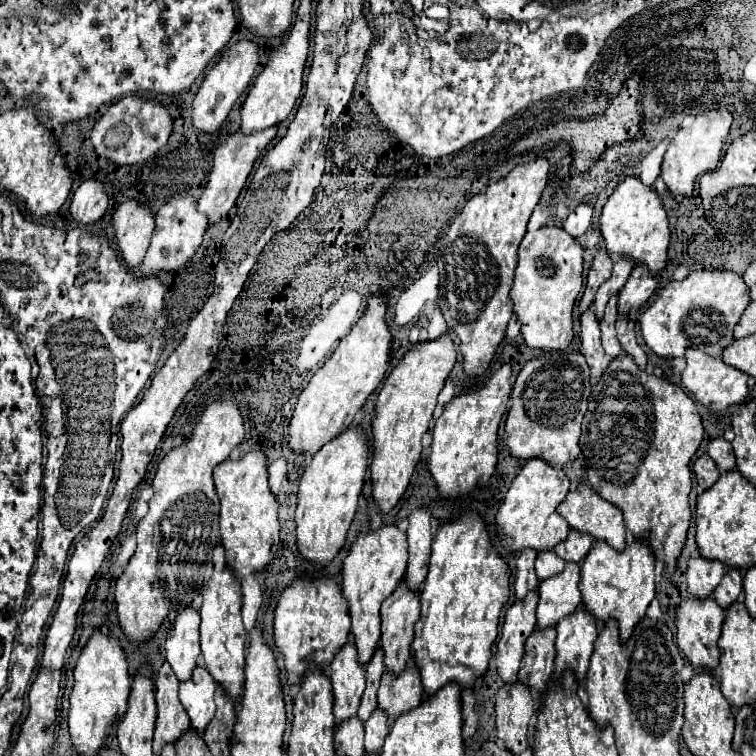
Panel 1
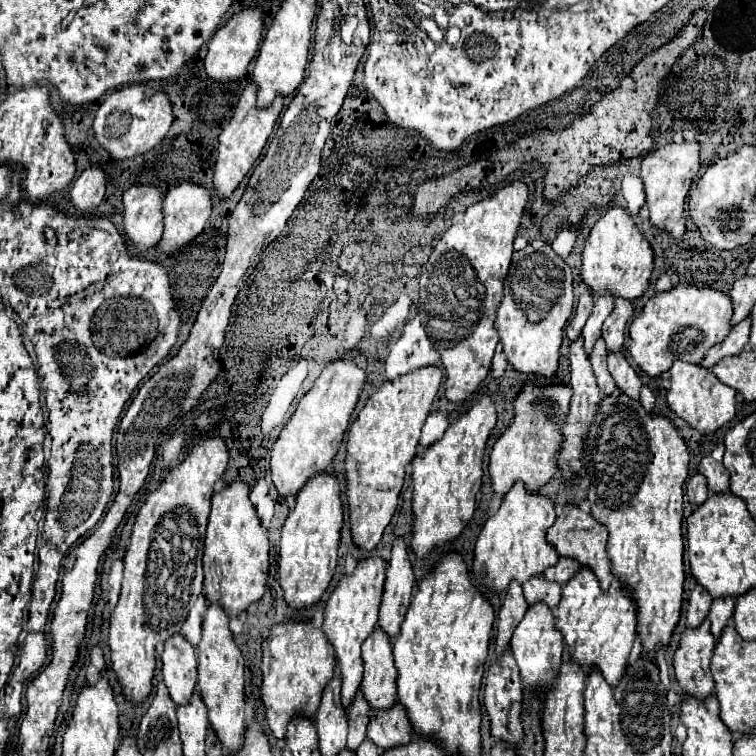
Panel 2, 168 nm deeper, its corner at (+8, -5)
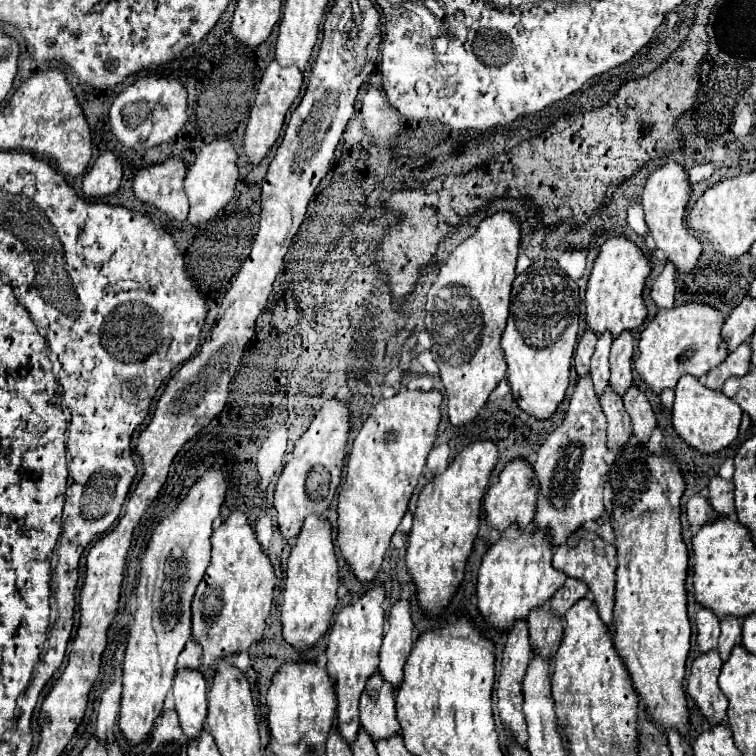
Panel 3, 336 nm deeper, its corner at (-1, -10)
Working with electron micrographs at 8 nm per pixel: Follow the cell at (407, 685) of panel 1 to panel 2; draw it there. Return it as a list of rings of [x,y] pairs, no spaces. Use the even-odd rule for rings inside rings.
[[[399,703],[391,711],[371,711],[367,725],[367,739],[371,739],[381,751],[407,745],[411,741],[411,725]]]

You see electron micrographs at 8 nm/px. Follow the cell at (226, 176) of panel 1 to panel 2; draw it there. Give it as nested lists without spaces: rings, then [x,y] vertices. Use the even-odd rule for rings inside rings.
[[[255,83],[245,85],[231,121],[219,135],[219,149],[217,149],[219,157],[213,175],[213,187],[219,193],[219,197],[229,197],[241,183],[241,179],[247,175],[247,171],[253,167],[253,163],[259,159],[281,109],[283,109],[283,97],[275,97],[275,101],[269,107],[263,109],[257,107],[257,85]]]

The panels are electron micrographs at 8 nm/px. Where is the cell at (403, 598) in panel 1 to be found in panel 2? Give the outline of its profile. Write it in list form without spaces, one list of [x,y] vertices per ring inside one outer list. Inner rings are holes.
[[[379,629],[373,631],[373,635],[363,643],[363,681],[361,681],[361,693],[369,707],[373,711],[385,711],[391,709],[395,703],[395,663],[393,663],[393,653],[391,653],[391,643],[387,643],[387,635],[383,635]]]

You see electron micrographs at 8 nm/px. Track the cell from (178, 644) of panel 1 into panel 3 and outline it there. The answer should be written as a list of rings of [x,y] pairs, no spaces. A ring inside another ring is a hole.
[[[180,668],[174,676],[174,700],[176,700],[176,712],[180,718],[180,726],[184,734],[192,740],[200,734],[204,728],[206,718],[206,678],[200,670],[192,668]]]

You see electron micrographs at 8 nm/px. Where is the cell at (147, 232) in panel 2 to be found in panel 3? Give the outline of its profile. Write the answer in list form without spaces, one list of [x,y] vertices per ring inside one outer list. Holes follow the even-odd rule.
[[[170,158],[136,174],[134,194],[140,202],[158,208],[170,220],[182,222],[188,214],[188,198],[184,194],[186,166],[180,158]]]

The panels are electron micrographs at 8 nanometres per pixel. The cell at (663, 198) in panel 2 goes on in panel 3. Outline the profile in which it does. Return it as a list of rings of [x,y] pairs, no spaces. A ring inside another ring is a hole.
[[[668,162],[662,168],[656,168],[648,176],[646,186],[644,186],[644,194],[642,194],[646,224],[650,228],[650,234],[652,234],[654,242],[656,242],[656,248],[660,248],[666,254],[666,258],[670,262],[674,262],[674,266],[680,272],[690,272],[696,266],[696,260],[702,252],[700,240],[684,224],[690,194],[692,194],[692,186],[690,186],[686,168],[676,164],[676,162]]]

